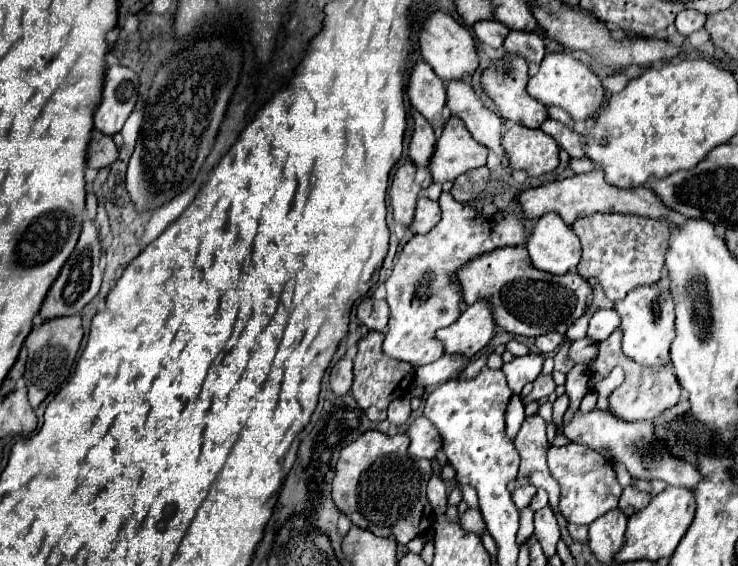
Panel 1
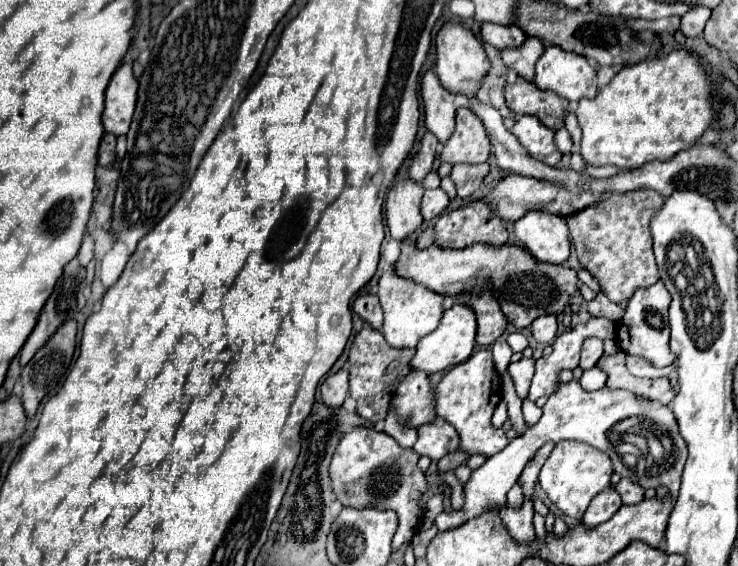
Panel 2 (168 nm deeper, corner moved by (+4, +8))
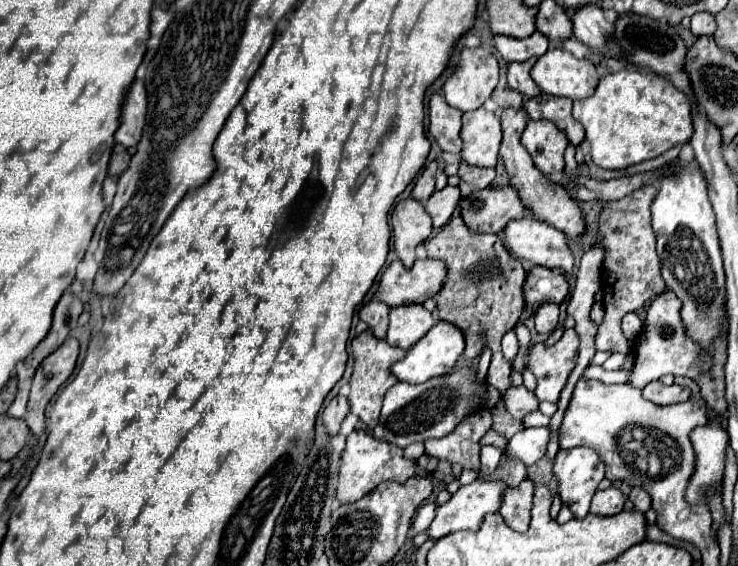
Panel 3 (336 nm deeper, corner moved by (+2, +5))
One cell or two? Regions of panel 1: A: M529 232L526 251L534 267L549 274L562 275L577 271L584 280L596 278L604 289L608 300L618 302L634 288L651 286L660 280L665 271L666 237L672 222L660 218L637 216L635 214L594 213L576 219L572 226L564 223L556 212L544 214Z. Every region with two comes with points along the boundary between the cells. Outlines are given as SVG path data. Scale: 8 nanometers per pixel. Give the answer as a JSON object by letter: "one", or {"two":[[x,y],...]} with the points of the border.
{"A":{"two":[[571,227],[571,230],[579,240],[581,249],[576,269]]}}

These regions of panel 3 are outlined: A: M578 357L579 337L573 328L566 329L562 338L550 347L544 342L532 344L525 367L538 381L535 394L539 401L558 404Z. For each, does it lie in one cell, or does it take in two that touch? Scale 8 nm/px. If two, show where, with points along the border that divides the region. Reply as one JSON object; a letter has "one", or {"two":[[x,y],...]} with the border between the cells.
{"A":"one"}

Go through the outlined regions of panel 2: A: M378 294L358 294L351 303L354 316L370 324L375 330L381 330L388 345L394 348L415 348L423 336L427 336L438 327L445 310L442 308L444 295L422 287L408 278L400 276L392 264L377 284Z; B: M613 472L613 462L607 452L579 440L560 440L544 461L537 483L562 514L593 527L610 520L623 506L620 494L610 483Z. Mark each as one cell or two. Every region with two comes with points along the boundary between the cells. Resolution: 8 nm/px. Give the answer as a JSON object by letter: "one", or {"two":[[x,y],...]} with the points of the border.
{"A":{"two":[[377,295],[379,306],[382,310],[381,329]]},"B":{"two":[[611,487],[600,491],[589,502],[581,521]]}}

